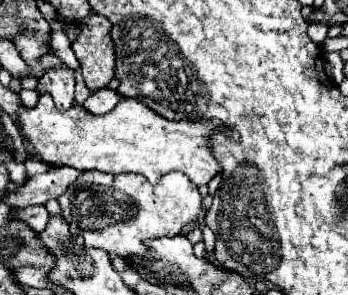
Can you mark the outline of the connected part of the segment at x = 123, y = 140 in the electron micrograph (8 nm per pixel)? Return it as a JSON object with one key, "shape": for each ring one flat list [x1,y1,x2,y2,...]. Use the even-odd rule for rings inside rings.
{"shape":[[40,95,34,109,20,107,20,125,38,157,54,165,70,165,80,171,96,169,114,175,138,173,152,184,157,183,164,173,178,169,186,173,196,187,208,185,210,179,220,173,220,165,210,149,218,125,204,121,170,121,138,99,122,99,110,113,92,115,80,105,58,111,50,95]]}

